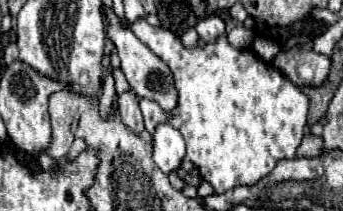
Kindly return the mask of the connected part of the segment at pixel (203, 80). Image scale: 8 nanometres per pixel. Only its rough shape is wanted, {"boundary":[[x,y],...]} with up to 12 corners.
{"boundary":[[225,36],[187,50],[171,68],[171,124],[217,194],[295,158],[309,98]]}

